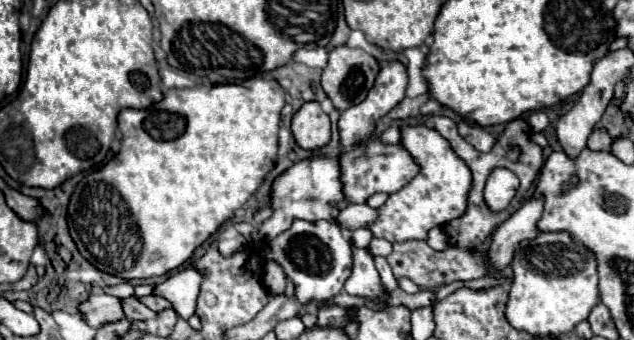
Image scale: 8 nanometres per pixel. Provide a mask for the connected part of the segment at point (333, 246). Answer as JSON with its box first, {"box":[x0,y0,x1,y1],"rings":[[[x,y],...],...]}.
{"box":[263,220,351,306],"rings":[[[293,220],[291,228],[263,244],[263,260],[273,260],[283,268],[285,276],[295,284],[297,302],[305,306],[311,300],[333,300],[343,290],[345,278],[349,278],[351,270],[351,244],[335,222]]]}

